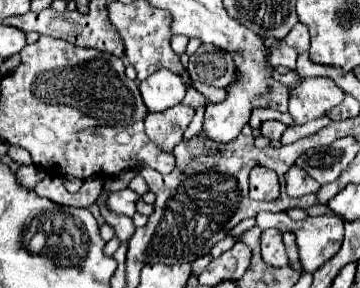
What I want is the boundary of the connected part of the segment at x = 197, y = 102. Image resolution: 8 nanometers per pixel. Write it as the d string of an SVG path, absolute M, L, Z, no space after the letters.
M195 88L191 90L187 90L187 94L185 94L185 98L183 98L183 104L187 104L187 106L193 106L193 108L199 108L199 106L207 106L207 104L211 104L201 92L197 92Z

